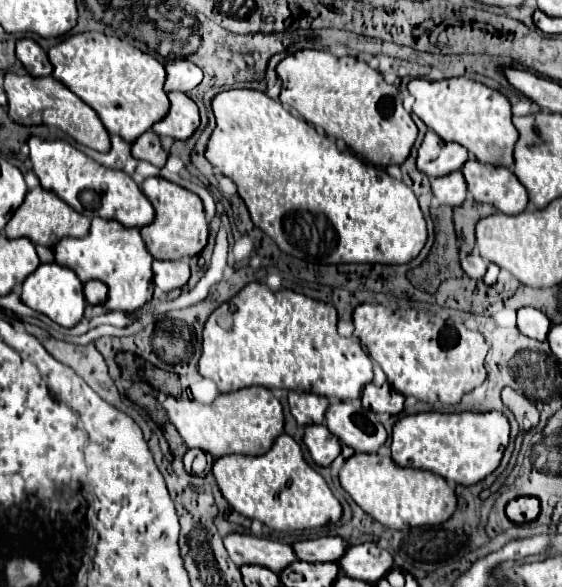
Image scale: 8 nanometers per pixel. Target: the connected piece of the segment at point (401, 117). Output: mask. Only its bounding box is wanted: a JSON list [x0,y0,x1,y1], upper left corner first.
[276,49,418,167]

